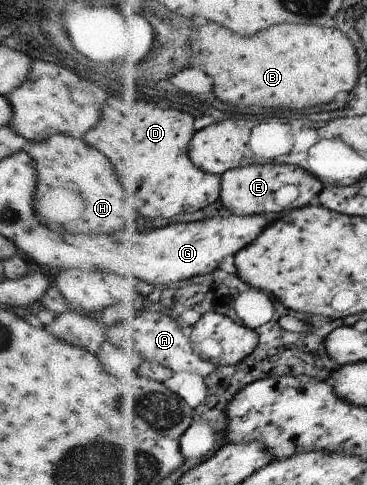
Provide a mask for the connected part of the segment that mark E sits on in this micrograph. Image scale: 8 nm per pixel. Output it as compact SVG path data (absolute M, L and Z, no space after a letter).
M253 164L229 170L223 179L220 199L227 209L240 216L267 215L273 212L282 215L287 209L291 211L309 205L326 188L324 180L294 164Z

